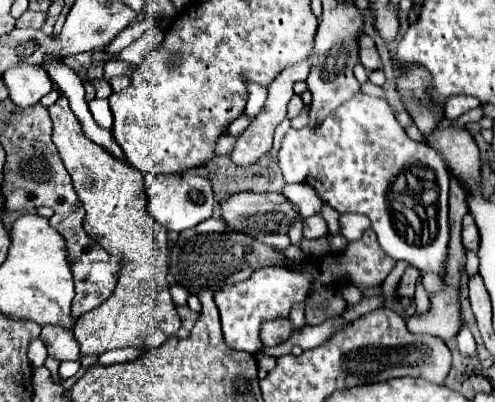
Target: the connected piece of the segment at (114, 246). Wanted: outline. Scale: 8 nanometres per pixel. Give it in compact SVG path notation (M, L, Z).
M60 97L48 107L54 121L52 141L72 177L74 191L86 211L84 231L110 255L124 257L120 281L110 299L98 309L80 315L74 323L74 337L80 343L82 355L100 355L110 349L140 347L146 337L160 329L168 337L176 337L180 329L180 317L170 297L168 285L168 231L150 217L146 209L148 197L142 173L124 161L118 161L106 149L90 141L82 133L76 115L72 113L66 97Z

